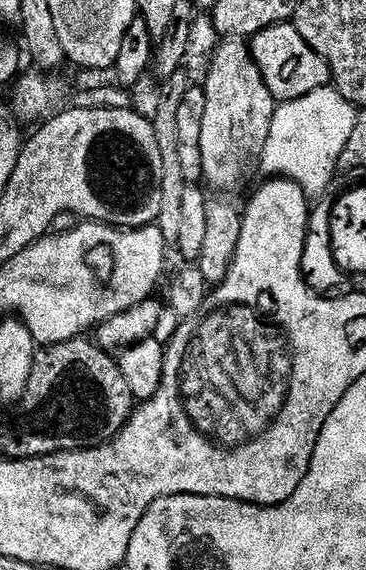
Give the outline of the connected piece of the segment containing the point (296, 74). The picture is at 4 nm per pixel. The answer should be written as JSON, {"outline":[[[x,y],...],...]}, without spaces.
{"outline":[[[292,23],[268,26],[252,37],[249,46],[256,67],[260,67],[260,75],[275,102],[295,101],[331,84],[328,63],[320,55],[316,55],[312,47],[308,47],[308,43]]]}

